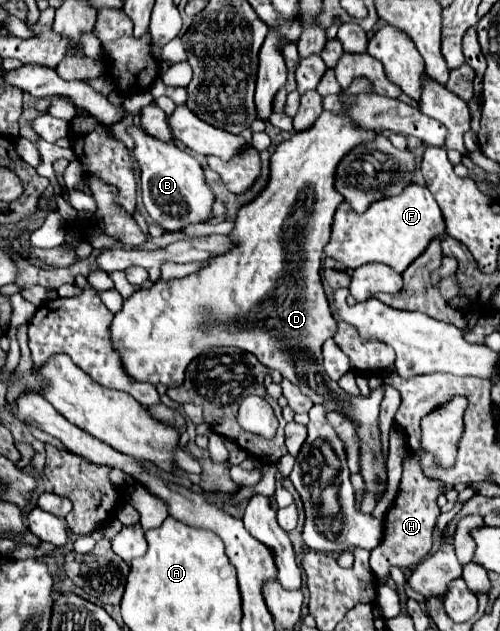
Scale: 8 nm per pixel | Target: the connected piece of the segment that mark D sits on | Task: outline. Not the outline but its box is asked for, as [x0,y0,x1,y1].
[111,111,387,513]

